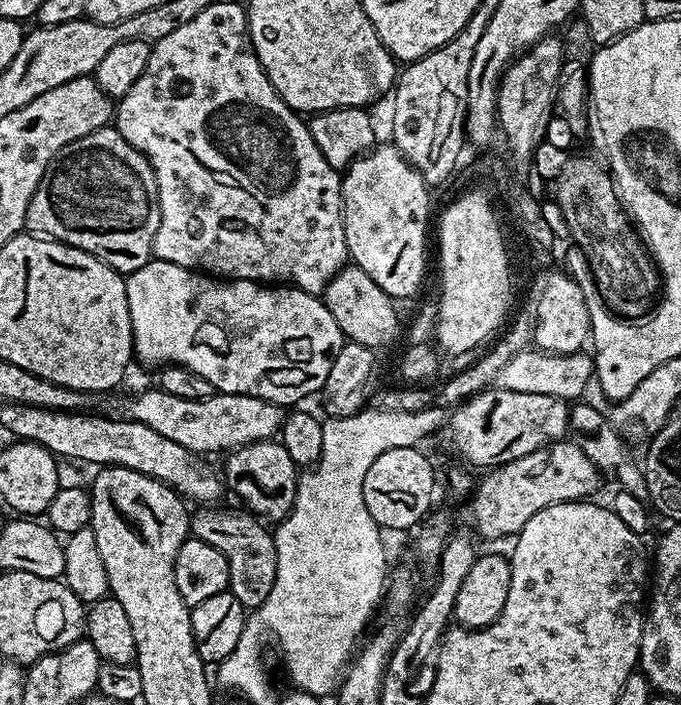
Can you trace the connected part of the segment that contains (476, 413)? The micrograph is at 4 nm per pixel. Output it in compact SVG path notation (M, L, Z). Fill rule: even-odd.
M491 386L477 396L463 401L449 415L446 431L456 452L473 469L491 470L514 458L522 458L539 448L546 448L569 435L569 401L550 394L519 393L515 390Z

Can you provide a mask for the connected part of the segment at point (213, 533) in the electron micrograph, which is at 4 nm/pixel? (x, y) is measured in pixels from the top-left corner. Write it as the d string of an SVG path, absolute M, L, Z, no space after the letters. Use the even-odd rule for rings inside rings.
M204 506L193 511L190 516L190 532L195 539L214 546L226 558L230 578L228 591L242 602L246 610L255 610L266 602L274 586L274 574L278 574L278 554L276 537L267 532L265 525L247 510L220 508L221 506Z

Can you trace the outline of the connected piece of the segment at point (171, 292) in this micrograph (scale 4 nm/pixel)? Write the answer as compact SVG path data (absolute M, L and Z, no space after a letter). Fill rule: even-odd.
M151 259L146 266L127 273L124 281L128 305L130 306L130 322L132 323L132 346L137 361L144 364L156 364L155 366L176 365L181 368L194 370L194 374L202 374L206 382L210 382L216 388L217 393L229 392L230 394L246 394L247 396L261 396L281 406L296 406L299 400L312 396L323 389L326 382L326 374L330 374L330 366L338 354L340 347L346 342L346 337L338 322L334 322L334 314L324 305L320 296L311 296L301 288L291 286L269 286L264 282L255 280L225 280L207 275L197 269L178 266L174 262Z

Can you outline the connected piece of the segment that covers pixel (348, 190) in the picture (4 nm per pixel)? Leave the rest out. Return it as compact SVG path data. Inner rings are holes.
M391 142L377 143L348 168L340 182L346 246L351 263L361 268L378 286L393 298L412 296L424 280L424 247L428 244L428 192L430 185L418 170Z

